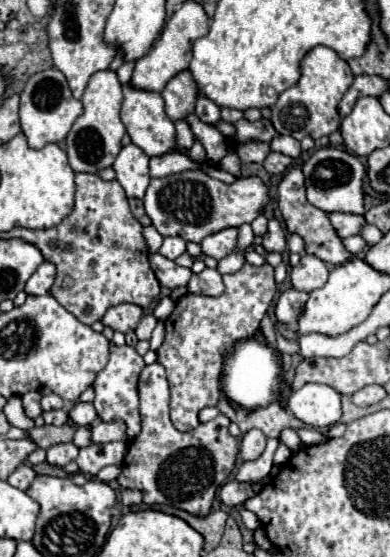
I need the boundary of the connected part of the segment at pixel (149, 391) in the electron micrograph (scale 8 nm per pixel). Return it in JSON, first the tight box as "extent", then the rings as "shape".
{"extent":[119,363,239,515],"shape":[[[159,363],[147,365],[139,375],[141,433],[129,443],[119,485],[139,489],[147,505],[175,505],[195,515],[207,515],[217,489],[223,485],[239,453],[239,443],[229,435],[229,417],[223,413],[213,421],[201,423],[193,431],[179,433],[169,419],[169,385]]]}

